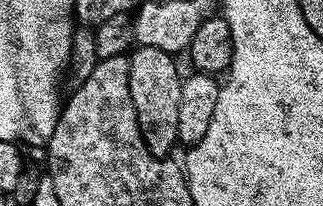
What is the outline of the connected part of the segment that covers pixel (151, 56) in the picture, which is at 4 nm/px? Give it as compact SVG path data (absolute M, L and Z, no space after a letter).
M139 45L130 50L127 57L127 86L129 95L133 99L133 107L137 115L137 123L149 151L155 157L167 157L170 149L177 145L179 141L179 132L177 131L177 122L181 111L181 87L183 86L183 77L179 69L175 66L176 58L170 53L161 51L157 47L148 45Z

